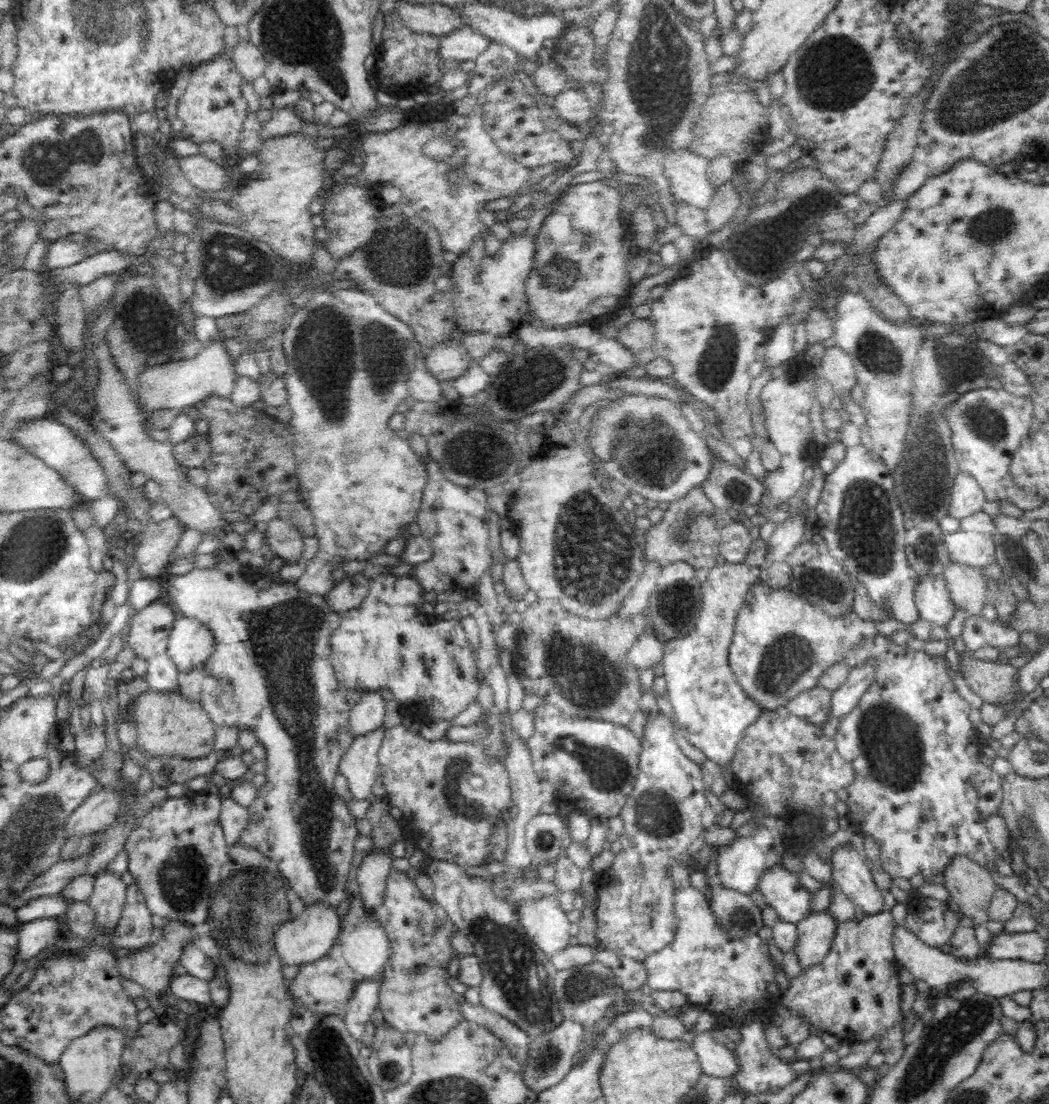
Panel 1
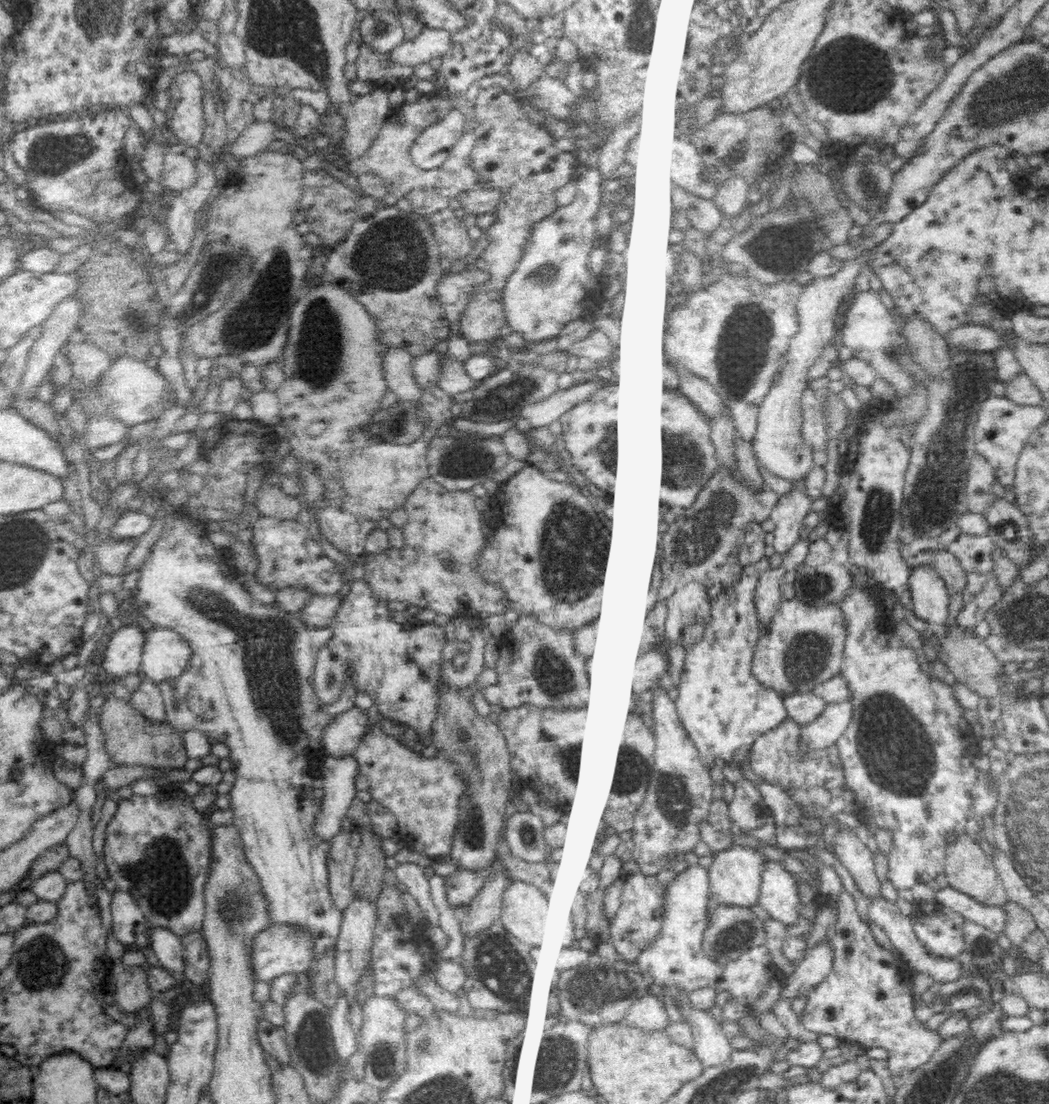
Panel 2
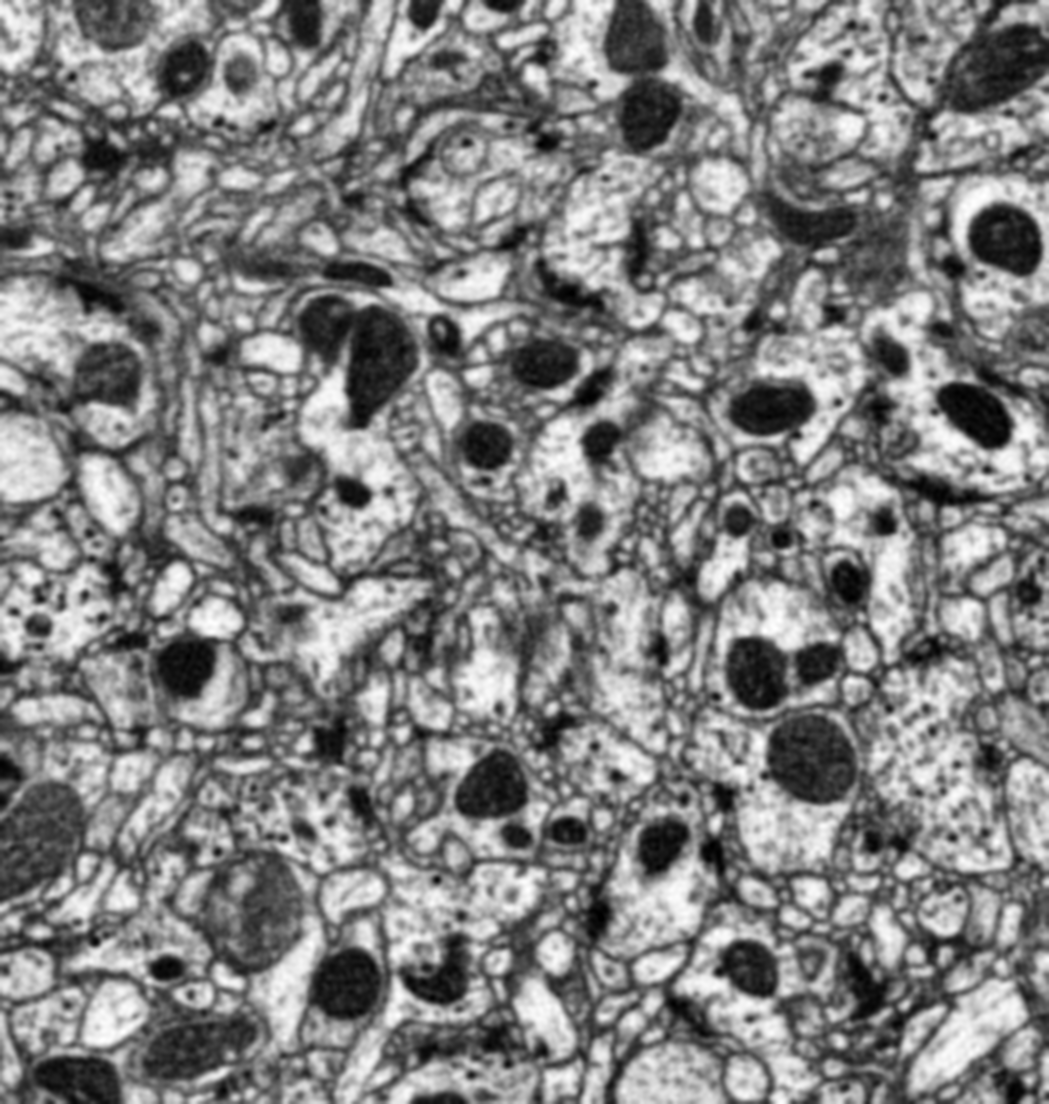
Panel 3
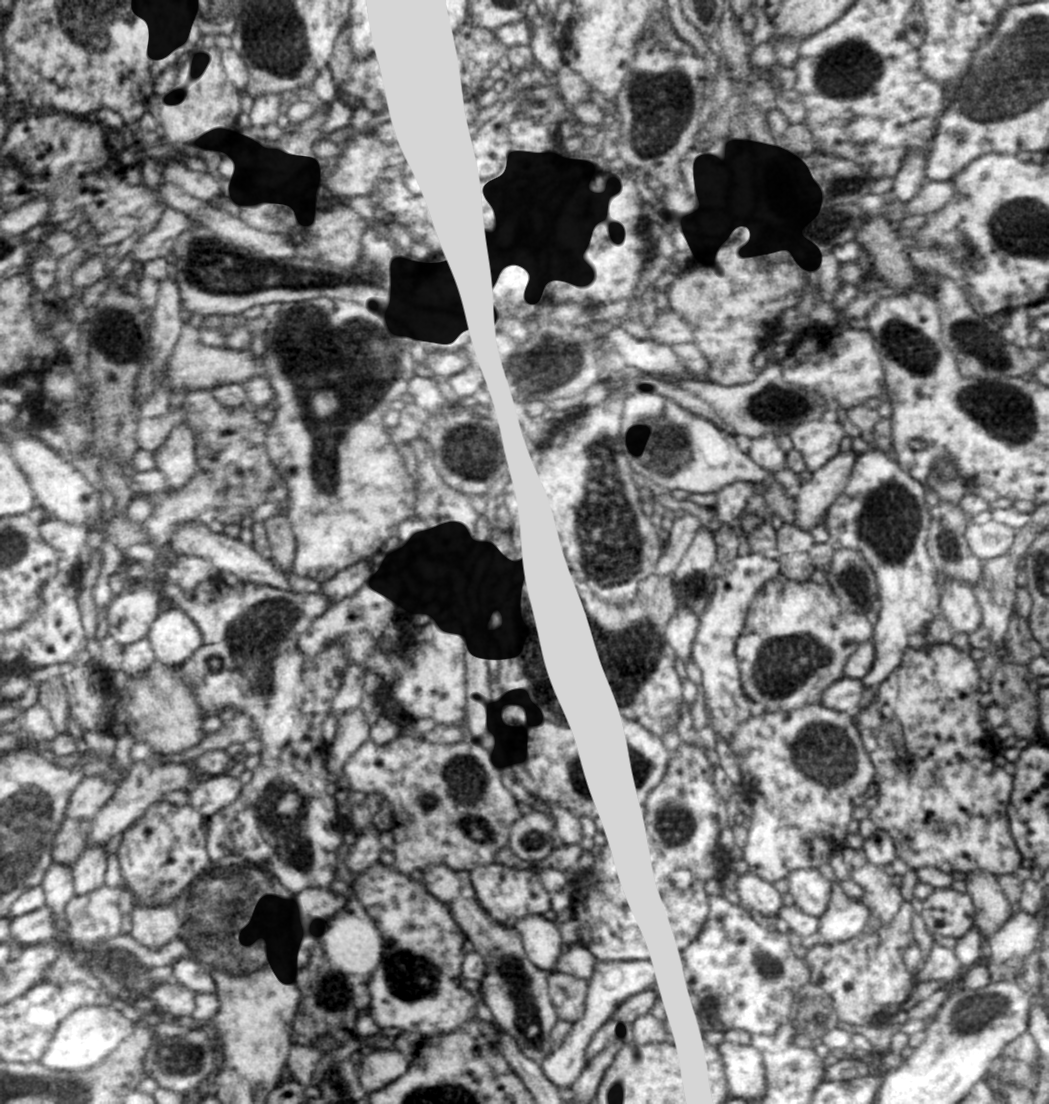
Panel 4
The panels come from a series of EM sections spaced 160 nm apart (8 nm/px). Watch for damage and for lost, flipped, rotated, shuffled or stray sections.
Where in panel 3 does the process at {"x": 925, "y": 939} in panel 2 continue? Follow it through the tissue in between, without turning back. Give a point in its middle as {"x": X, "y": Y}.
{"x": 943, "y": 913}

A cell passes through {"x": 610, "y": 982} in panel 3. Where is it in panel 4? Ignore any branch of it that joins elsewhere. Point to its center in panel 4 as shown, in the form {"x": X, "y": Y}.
{"x": 579, "y": 961}

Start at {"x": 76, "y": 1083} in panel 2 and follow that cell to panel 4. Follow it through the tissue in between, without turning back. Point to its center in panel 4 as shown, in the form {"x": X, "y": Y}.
{"x": 84, "y": 1039}

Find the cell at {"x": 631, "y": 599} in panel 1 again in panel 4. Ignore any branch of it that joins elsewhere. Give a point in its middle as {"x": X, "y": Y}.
{"x": 685, "y": 528}

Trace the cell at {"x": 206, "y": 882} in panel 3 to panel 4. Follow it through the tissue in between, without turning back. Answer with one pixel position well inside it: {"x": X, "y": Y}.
{"x": 154, "y": 926}

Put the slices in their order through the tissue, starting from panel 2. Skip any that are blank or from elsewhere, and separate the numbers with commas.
2, 1, 4, 3

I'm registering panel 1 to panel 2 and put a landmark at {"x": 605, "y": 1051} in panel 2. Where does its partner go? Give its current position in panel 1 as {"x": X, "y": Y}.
{"x": 598, "y": 1050}

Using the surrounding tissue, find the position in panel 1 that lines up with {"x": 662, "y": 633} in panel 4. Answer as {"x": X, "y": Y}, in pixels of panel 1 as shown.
{"x": 641, "y": 638}

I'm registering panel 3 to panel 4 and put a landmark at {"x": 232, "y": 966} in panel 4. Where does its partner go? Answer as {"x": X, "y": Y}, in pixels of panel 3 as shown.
{"x": 249, "y": 961}

